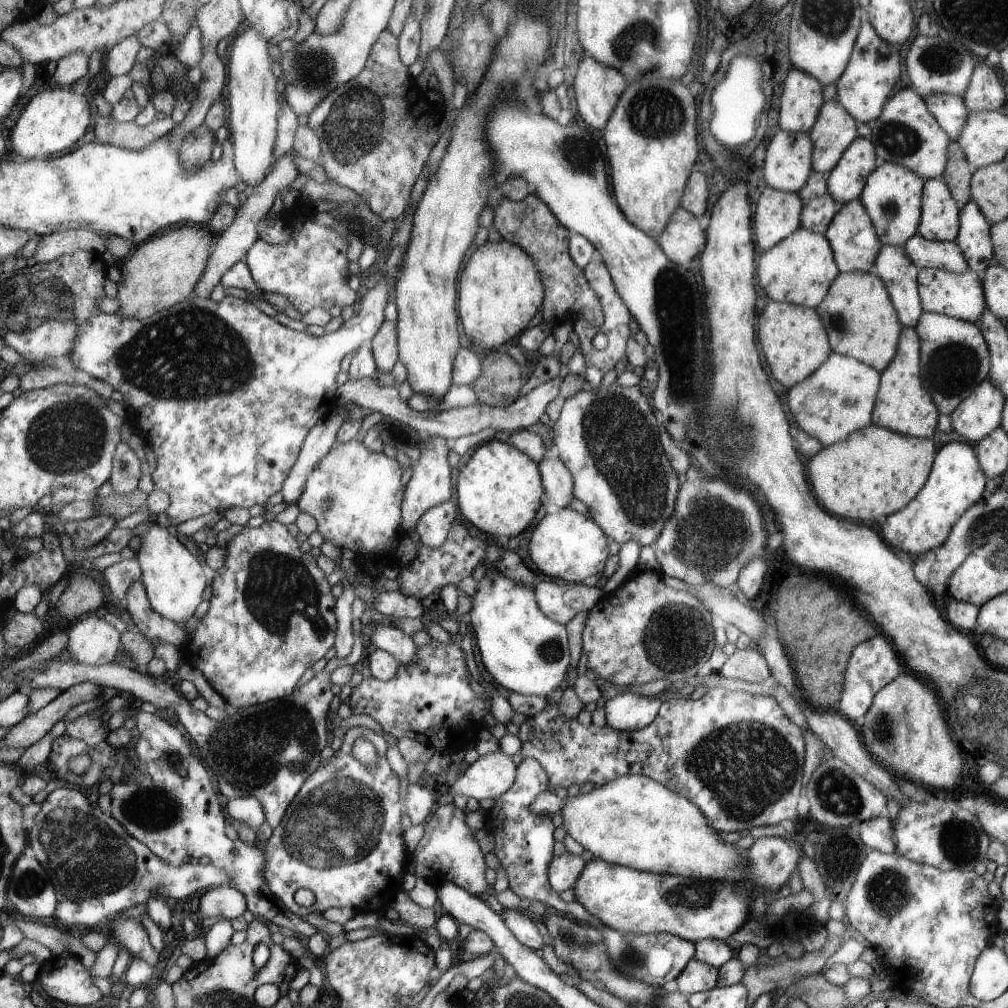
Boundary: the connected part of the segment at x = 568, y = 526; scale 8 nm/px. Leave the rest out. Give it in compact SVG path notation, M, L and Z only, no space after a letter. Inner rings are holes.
M570 507L560 508L553 514L545 514L534 529L529 543L529 554L543 575L562 578L572 586L582 584L584 578L604 570L604 562L610 554L608 538L598 524Z

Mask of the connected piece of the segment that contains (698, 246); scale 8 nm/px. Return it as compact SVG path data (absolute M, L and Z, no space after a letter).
M682 208L676 209L666 230L662 230L658 238L664 254L676 264L690 262L696 254L701 255L706 241L707 232L700 227L698 218Z

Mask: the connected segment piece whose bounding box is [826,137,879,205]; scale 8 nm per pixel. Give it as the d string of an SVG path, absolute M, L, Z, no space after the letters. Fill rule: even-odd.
M855 138L844 150L839 164L826 175L828 190L842 205L858 199L878 163L875 144L871 139Z

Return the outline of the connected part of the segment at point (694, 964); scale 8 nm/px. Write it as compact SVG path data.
M692 957L687 968L674 979L678 990L690 996L719 986L719 969Z

